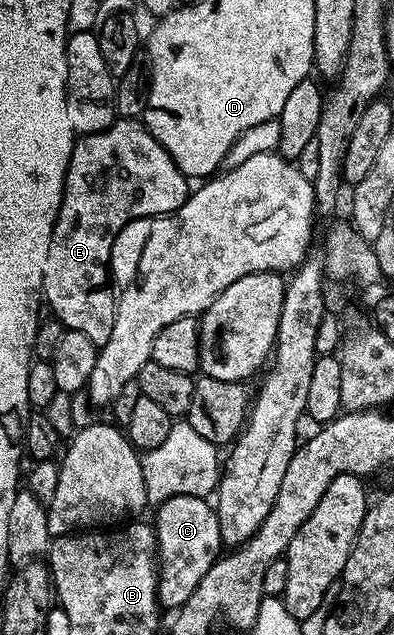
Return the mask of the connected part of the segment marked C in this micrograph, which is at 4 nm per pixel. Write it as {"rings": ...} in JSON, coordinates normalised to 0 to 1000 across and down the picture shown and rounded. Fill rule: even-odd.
{"rings":[[[444,781],[396,795],[398,814],[383,819],[398,839],[398,948],[419,961],[464,956],[475,942],[515,917],[515,904],[563,874],[566,858],[556,841],[548,798],[515,781]],[[530,792],[530,794],[528,794]]]}

